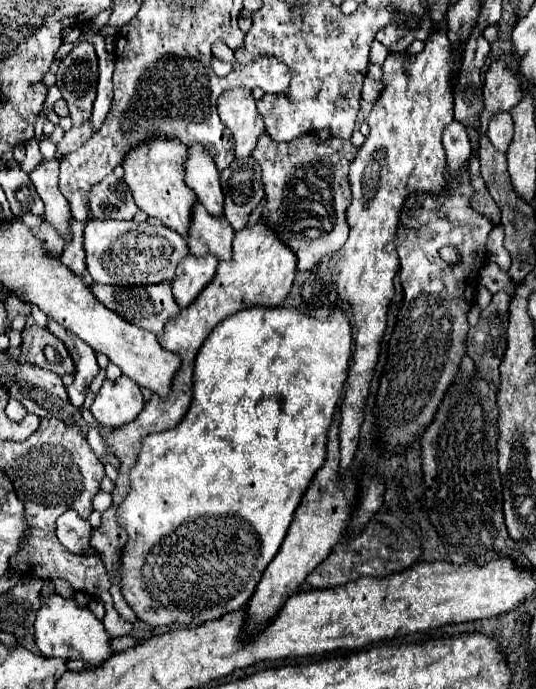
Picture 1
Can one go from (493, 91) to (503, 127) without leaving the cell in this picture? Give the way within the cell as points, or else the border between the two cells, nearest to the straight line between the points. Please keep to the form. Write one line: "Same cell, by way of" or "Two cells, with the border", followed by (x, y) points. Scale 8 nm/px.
Two cells, with the border (486, 136), (490, 120), (497, 113), (511, 112)

